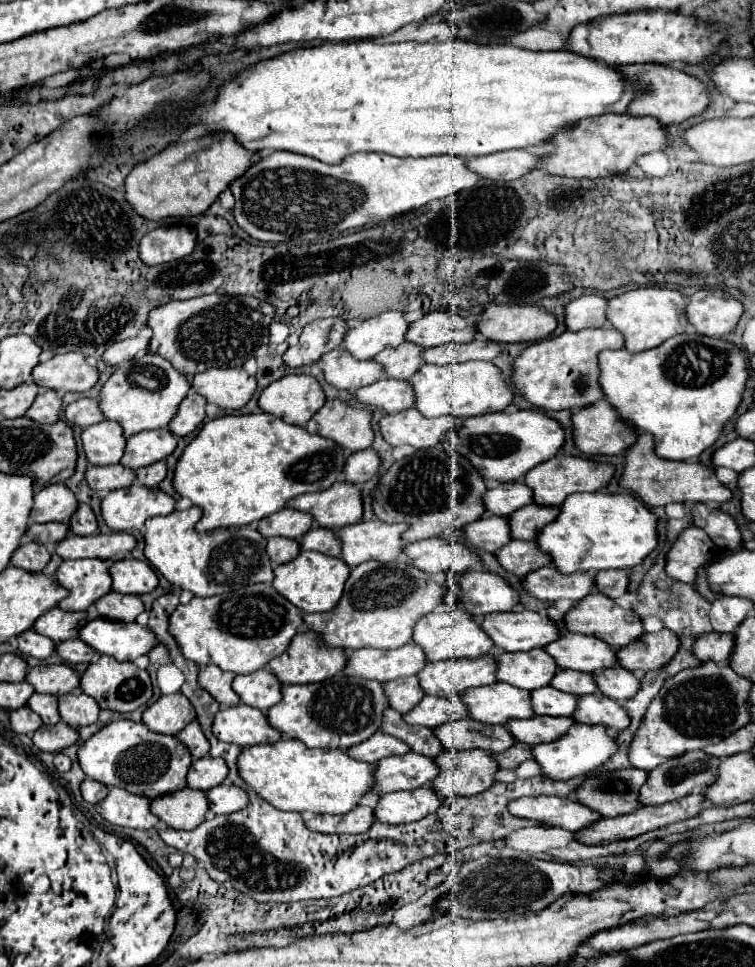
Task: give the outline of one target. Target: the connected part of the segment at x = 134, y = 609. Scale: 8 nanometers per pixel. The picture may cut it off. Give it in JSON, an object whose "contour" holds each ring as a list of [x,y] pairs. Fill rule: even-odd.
{"contour":[[[111,591],[103,595],[103,599],[97,599],[95,607],[99,617],[107,617],[115,621],[135,621],[137,615],[145,611],[139,595],[123,595],[117,591]]]}

